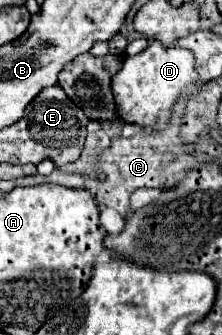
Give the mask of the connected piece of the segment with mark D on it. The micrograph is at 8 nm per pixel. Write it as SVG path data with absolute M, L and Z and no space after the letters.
M152 40L144 52L126 58L118 74L112 78L112 94L116 98L118 116L124 122L138 124L144 128L148 126L154 132L164 130L164 126L168 126L170 122L170 112L172 106L178 102L180 92L194 82L198 82L194 54L178 46L164 48L160 46L160 42Z

